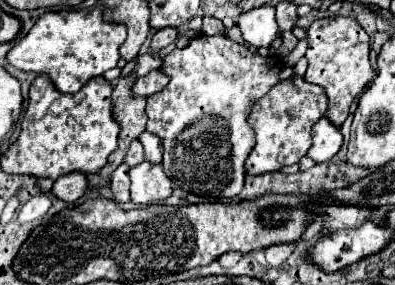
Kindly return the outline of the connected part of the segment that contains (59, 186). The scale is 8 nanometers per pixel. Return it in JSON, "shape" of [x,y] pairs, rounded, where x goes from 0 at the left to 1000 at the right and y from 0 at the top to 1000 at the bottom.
{"shape":[[[182,604],[172,618],[152,618],[152,632],[137,639],[127,674],[172,716],[187,716],[213,688],[218,660],[223,660],[218,618],[208,604]]]}

